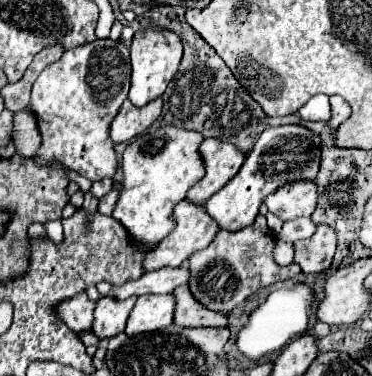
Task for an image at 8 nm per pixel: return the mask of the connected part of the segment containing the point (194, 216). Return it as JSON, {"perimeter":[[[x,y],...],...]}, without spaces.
{"perimeter":[[[190,201],[178,203],[174,207],[174,211],[172,211],[172,219],[174,219],[176,227],[166,235],[166,239],[162,239],[158,243],[156,249],[152,249],[150,253],[144,255],[144,261],[142,261],[144,271],[156,271],[156,269],[162,269],[162,267],[178,267],[178,265],[182,265],[192,253],[204,249],[214,239],[214,235],[218,233],[218,225],[204,211],[204,207],[202,205],[194,205]]]}

